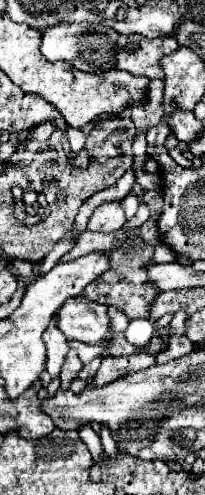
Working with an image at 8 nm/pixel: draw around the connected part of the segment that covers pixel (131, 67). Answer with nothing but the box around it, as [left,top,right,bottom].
[116,35,178,79]

